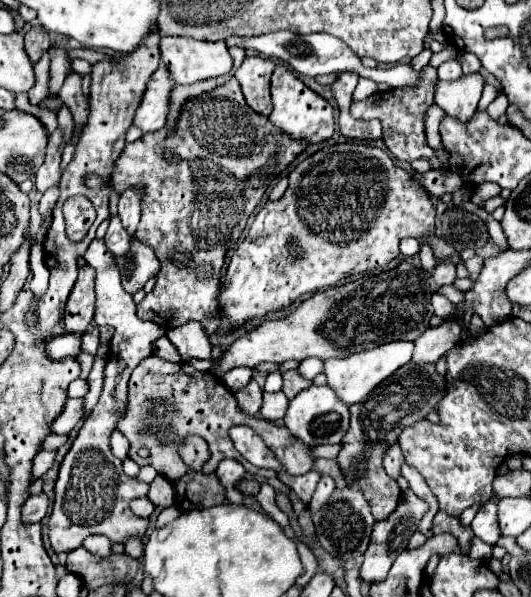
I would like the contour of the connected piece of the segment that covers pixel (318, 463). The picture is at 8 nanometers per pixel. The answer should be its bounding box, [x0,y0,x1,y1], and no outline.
[313,458,347,488]

